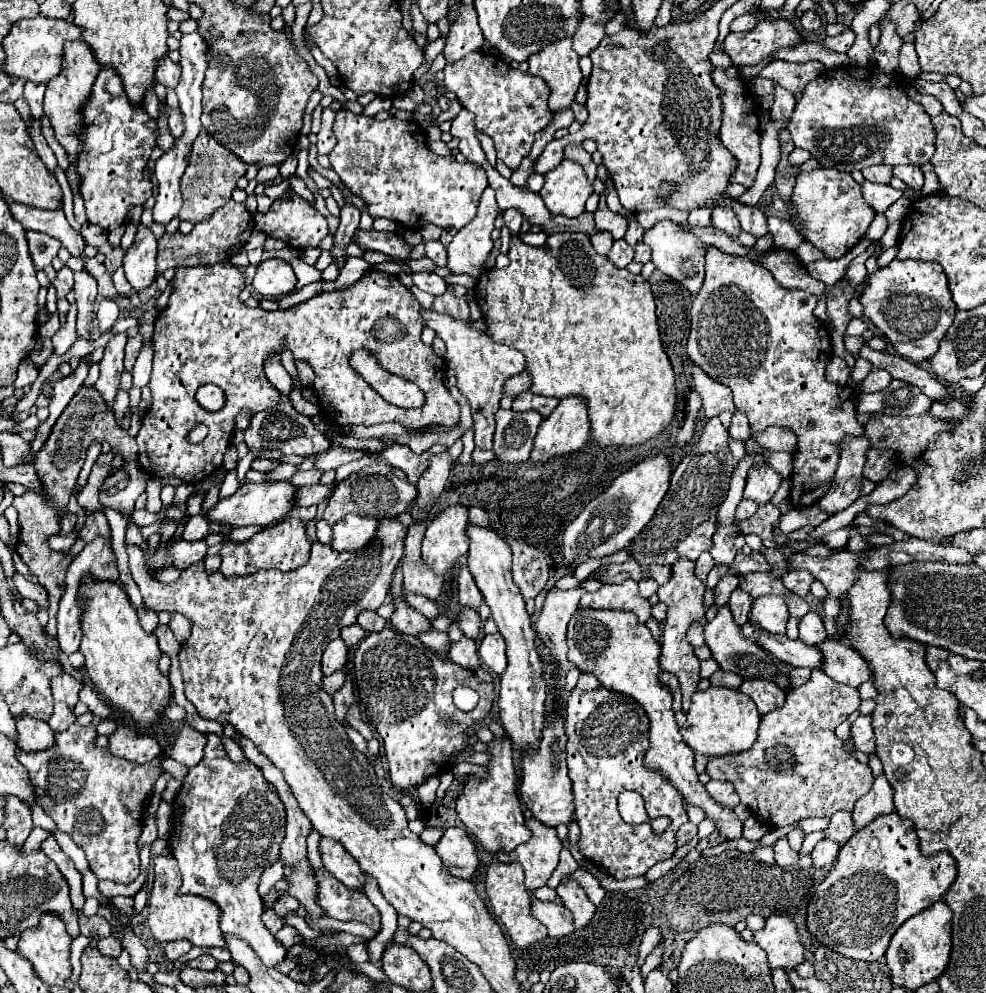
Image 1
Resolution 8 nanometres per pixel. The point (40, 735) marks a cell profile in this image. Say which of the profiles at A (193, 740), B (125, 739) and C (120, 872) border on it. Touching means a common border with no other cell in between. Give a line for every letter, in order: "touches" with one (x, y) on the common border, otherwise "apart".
A: apart
B: apart
C: touches (39, 750)

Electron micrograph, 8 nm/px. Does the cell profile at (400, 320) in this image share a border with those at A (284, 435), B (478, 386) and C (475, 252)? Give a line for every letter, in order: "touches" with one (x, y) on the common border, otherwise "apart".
A: touches (269, 407)
B: touches (420, 316)
C: apart

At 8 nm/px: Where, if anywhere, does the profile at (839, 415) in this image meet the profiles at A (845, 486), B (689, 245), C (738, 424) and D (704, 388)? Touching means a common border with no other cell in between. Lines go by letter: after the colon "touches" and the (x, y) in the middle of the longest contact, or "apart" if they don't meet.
A: touches (836, 462)
B: touches (704, 270)
C: touches (747, 419)
D: touches (717, 382)

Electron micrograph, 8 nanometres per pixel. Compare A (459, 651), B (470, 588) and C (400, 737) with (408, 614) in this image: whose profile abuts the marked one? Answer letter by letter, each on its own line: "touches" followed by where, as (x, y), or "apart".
A: apart
B: apart
C: touches (401, 632)

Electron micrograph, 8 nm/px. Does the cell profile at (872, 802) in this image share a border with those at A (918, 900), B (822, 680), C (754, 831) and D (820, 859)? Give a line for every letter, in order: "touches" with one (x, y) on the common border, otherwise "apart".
A: touches (873, 820)
B: touches (863, 795)
C: apart
D: apart

